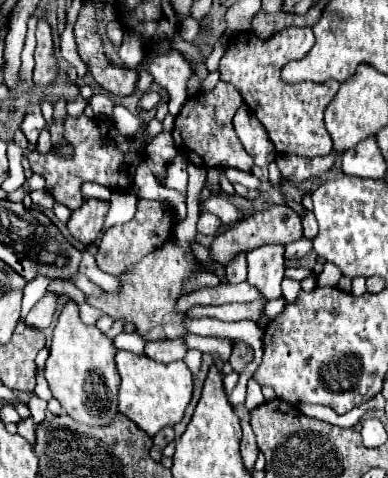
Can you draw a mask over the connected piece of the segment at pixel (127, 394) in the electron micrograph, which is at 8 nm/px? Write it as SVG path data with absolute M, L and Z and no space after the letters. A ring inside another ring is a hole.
M117 351L115 355L117 369L121 375L121 385L119 385L119 411L127 415L139 429L143 429L147 435L155 435L159 429L165 425L175 425L183 419L185 407L191 401L193 395L193 375L189 367L183 361L173 361L173 363L159 363L149 359L147 355L135 355L131 351Z

